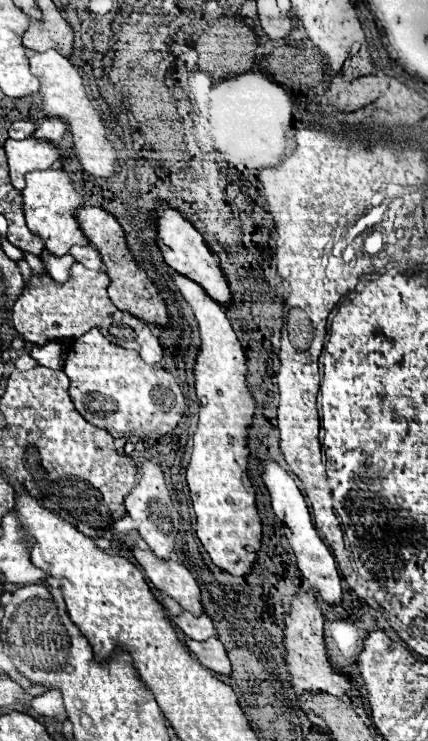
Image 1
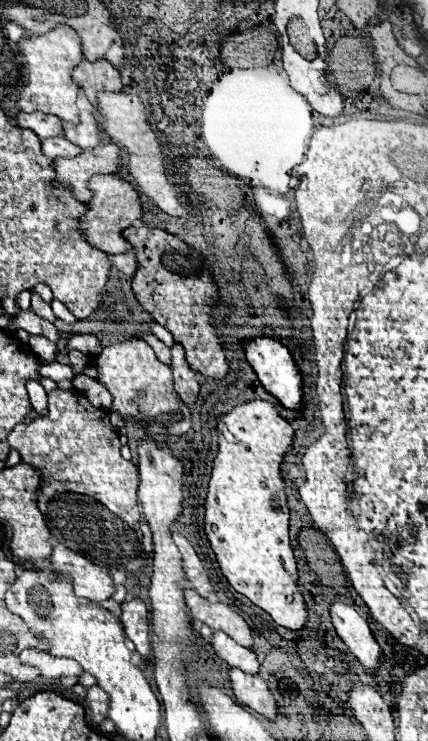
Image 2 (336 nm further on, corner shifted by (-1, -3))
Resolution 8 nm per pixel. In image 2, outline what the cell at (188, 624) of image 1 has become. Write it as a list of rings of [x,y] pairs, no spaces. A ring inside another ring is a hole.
[[[212,631],[212,641],[210,641],[212,649],[216,651],[216,655],[226,661],[230,667],[238,667],[244,673],[258,673],[258,661],[252,649],[238,645],[234,639],[230,639],[226,633],[222,631]]]

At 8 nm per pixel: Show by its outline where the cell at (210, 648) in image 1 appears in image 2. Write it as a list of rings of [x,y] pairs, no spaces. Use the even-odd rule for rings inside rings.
[[[232,667],[230,669],[230,683],[232,683],[232,691],[234,691],[236,699],[244,707],[248,707],[268,719],[274,719],[276,701],[274,701],[272,693],[268,691],[266,681],[260,675],[250,675],[250,673],[244,673],[244,671]]]

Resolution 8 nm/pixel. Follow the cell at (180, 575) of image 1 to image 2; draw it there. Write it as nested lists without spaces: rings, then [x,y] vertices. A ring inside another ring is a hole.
[[[184,589],[184,599],[196,621],[206,623],[210,629],[224,631],[226,635],[230,635],[236,643],[244,647],[252,647],[252,635],[250,635],[248,623],[236,611],[232,611],[226,603],[210,601],[198,595],[194,589]]]

